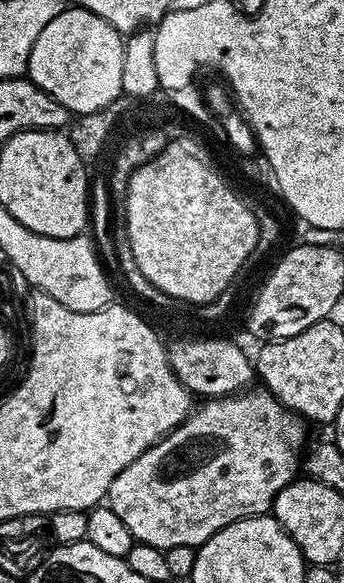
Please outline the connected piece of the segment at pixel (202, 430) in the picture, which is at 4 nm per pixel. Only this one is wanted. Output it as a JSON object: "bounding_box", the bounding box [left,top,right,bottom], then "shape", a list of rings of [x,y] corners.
{"bounding_box":[106,388,309,551],"shape":[[[248,388],[243,392],[228,394],[224,398],[209,398],[201,401],[184,419],[182,424],[174,427],[166,437],[159,438],[150,448],[146,448],[146,452],[142,452],[142,456],[138,456],[138,460],[134,460],[134,464],[126,464],[126,468],[122,468],[122,472],[118,472],[114,484],[110,484],[108,489],[106,505],[122,519],[122,524],[126,524],[126,528],[130,528],[133,539],[136,542],[144,542],[147,546],[153,546],[163,551],[170,548],[182,548],[183,546],[195,546],[198,548],[222,528],[234,524],[238,520],[267,515],[271,511],[278,492],[282,492],[282,488],[286,488],[286,484],[293,482],[301,469],[302,455],[306,450],[304,441],[308,438],[307,428],[309,429],[305,419],[301,418],[300,415],[290,408],[283,406],[270,391],[263,388]]]}

